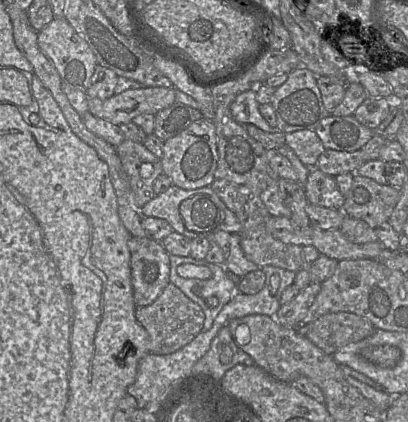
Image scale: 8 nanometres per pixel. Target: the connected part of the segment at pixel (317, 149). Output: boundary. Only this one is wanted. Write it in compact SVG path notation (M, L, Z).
M303 129L285 133L285 145L291 148L308 168L315 168L325 148L315 131Z

